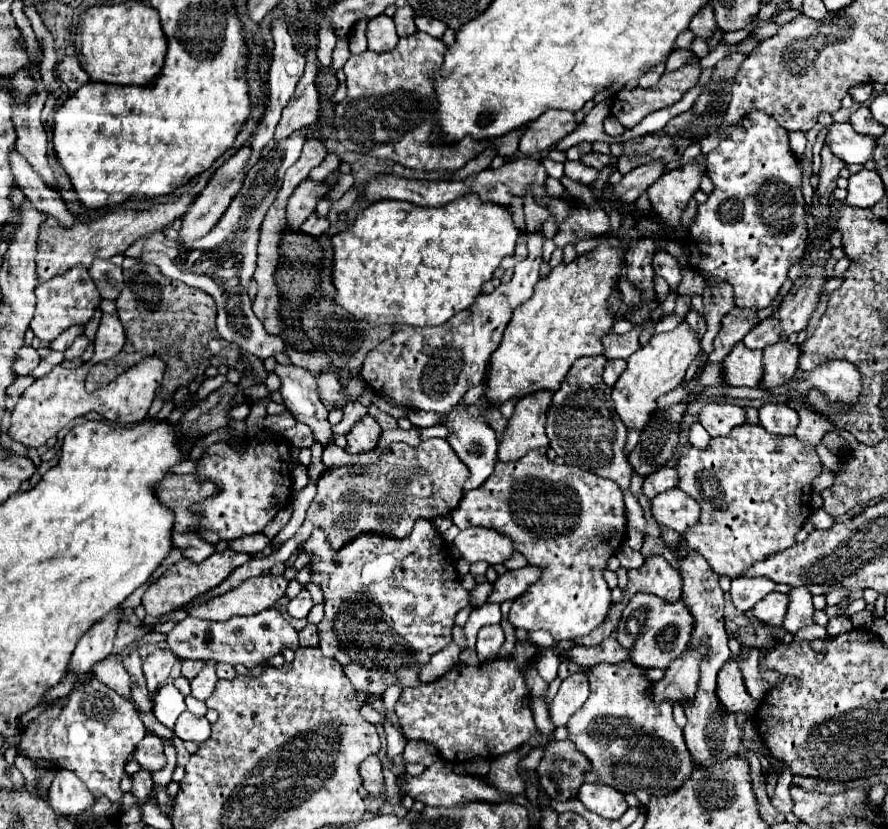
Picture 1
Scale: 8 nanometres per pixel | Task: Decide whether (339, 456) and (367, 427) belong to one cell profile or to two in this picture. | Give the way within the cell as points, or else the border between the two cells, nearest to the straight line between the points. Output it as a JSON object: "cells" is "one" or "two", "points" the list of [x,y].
{"cells":"two","points":[[345,448],[345,451],[350,454],[366,453],[374,449],[380,440]]}

